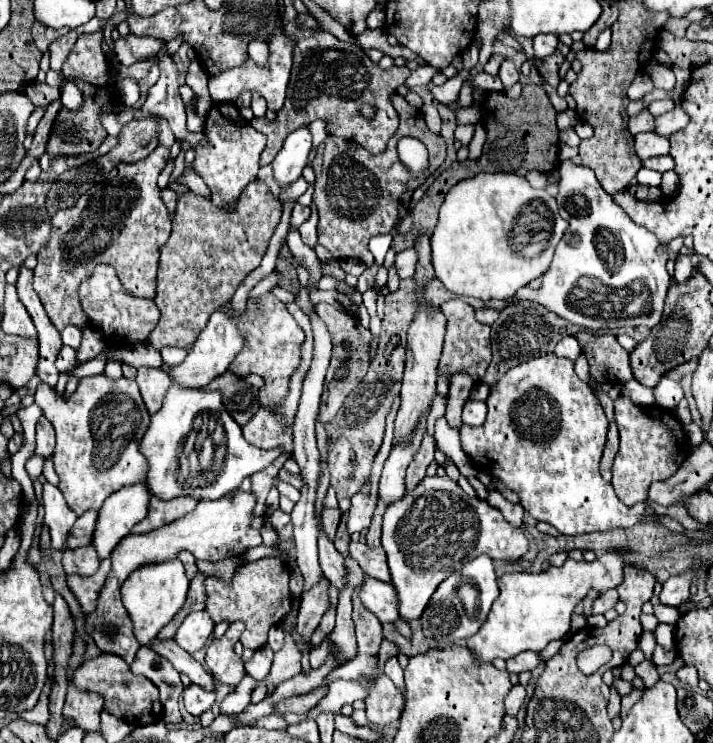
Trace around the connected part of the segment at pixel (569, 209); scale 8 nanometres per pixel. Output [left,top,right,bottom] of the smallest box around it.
[507,161,671,331]

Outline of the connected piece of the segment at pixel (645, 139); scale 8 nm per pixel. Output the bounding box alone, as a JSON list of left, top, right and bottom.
[635,131,671,159]

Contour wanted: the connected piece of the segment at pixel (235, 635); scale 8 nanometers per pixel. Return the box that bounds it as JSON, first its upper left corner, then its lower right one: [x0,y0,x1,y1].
[205,623,245,687]

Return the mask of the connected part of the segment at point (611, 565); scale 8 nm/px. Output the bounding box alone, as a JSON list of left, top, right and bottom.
[467,553,623,663]

